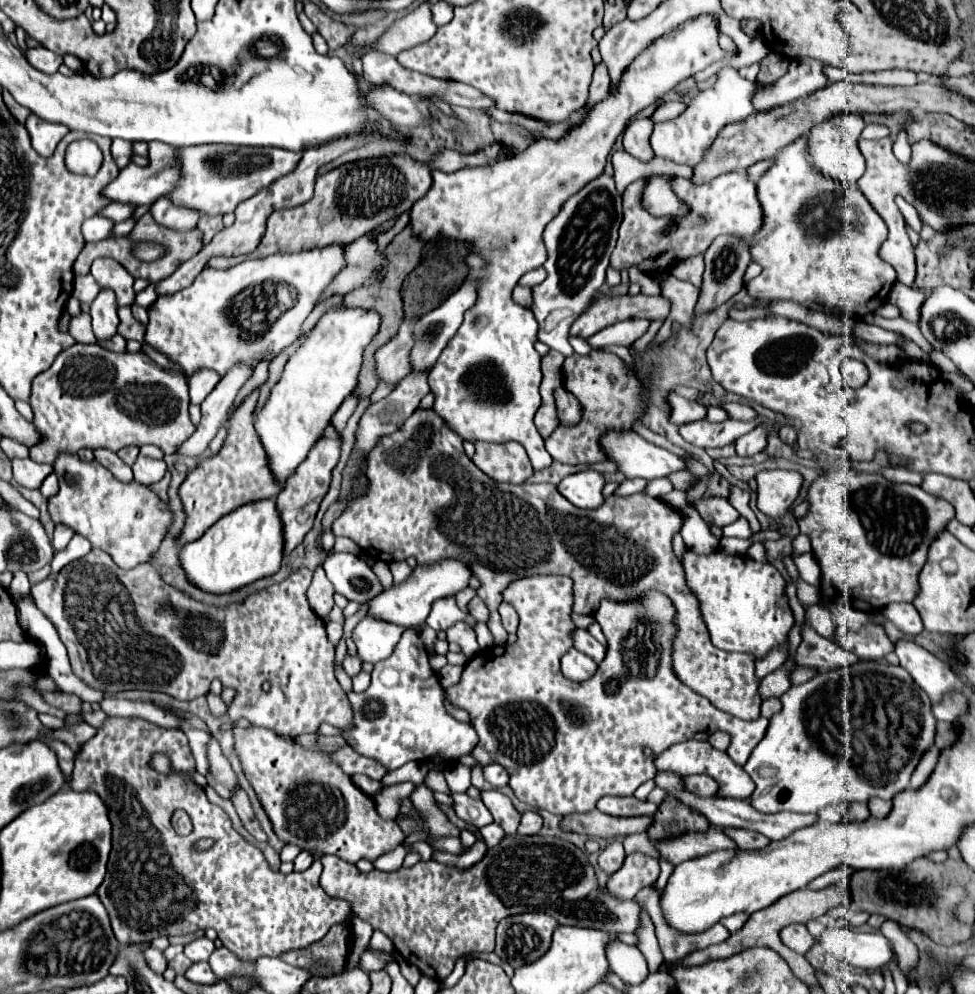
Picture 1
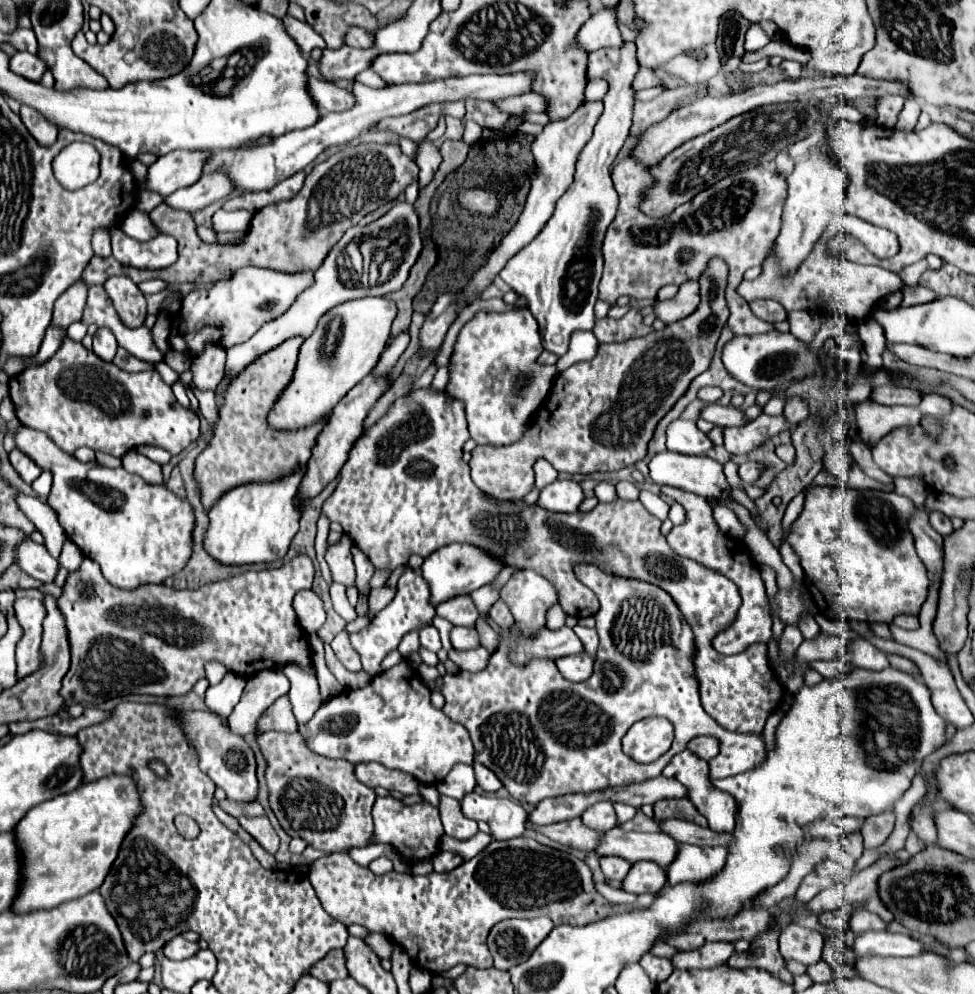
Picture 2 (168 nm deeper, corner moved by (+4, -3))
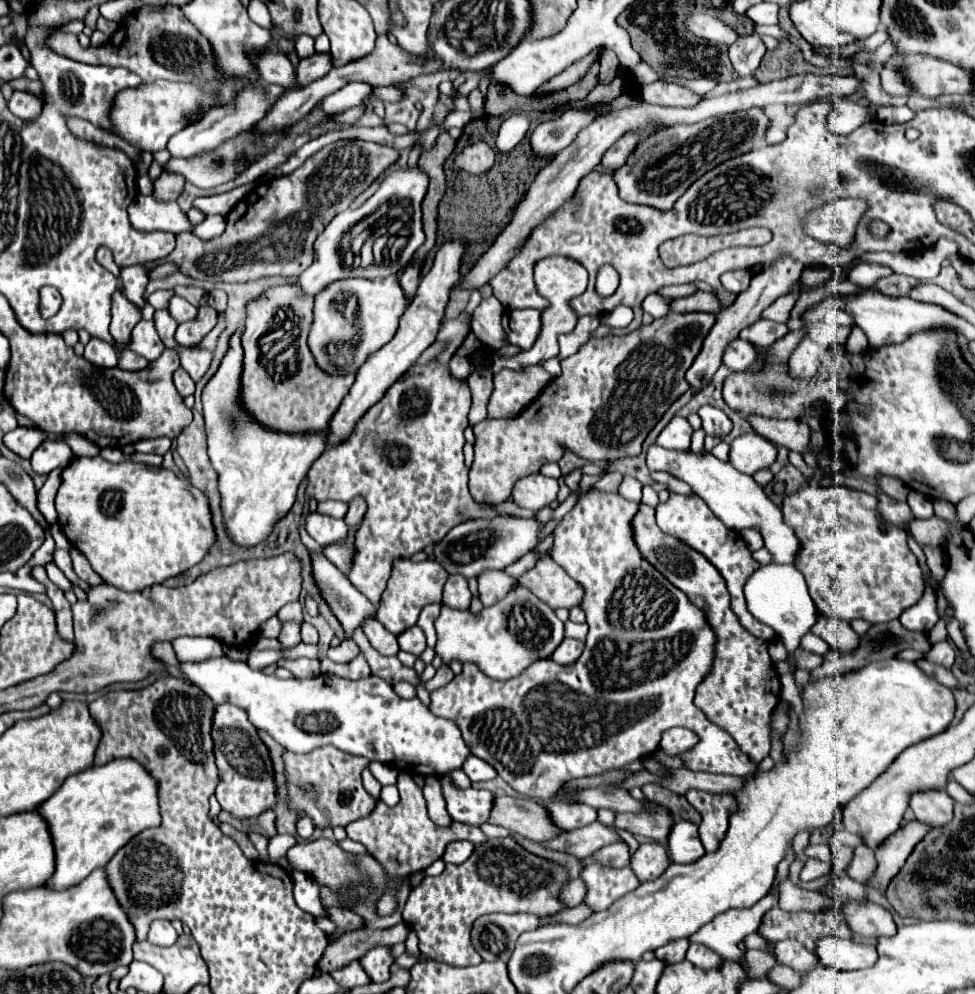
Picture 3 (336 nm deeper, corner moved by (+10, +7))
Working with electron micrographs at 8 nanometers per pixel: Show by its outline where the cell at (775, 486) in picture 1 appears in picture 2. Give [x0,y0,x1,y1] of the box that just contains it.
[739,462,759,484]

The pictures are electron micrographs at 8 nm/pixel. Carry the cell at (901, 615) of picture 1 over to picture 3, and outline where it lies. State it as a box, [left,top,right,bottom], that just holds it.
[901,590,939,632]

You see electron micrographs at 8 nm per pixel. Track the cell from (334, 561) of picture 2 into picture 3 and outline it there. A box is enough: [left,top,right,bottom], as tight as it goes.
[305,512,347,546]

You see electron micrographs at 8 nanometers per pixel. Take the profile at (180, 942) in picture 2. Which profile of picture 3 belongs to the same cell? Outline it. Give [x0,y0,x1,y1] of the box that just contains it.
[147,920,177,946]

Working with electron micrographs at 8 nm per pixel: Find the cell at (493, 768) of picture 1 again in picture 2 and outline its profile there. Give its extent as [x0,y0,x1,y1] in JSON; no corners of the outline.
[473,762,503,792]

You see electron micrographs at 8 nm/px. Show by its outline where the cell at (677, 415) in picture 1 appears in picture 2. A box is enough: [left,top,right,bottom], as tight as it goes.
[699,404,745,426]

